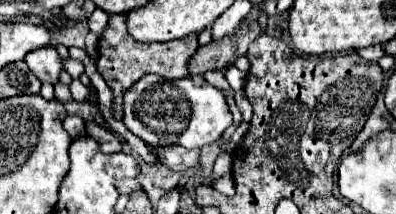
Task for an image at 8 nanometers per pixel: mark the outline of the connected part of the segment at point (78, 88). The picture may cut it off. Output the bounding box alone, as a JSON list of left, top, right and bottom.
[69,79,89,102]

